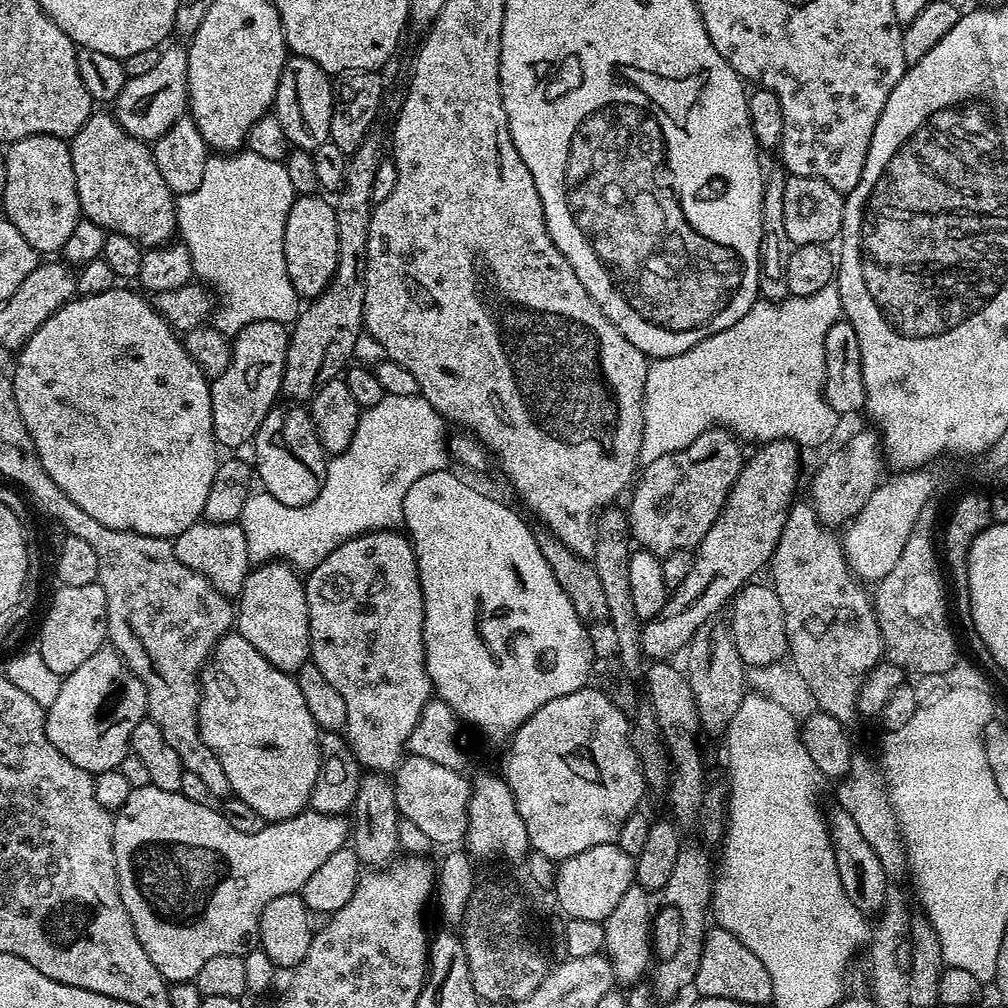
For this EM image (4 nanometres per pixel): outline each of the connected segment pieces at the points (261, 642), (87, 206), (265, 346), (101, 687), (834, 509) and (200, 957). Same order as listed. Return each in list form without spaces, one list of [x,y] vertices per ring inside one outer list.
[[[264,562],[249,571],[246,582],[242,586],[238,597],[238,631],[240,635],[246,638],[246,642],[250,642],[250,646],[254,646],[254,650],[258,650],[258,654],[262,654],[262,658],[266,658],[278,670],[295,674],[300,671],[302,665],[309,663],[312,639],[310,638],[310,626],[308,625],[308,603],[306,602],[306,594],[304,593],[304,580],[298,575],[297,569],[293,568],[291,564],[283,562]]]
[[[97,111],[70,140],[81,213],[108,232],[126,234],[144,248],[159,248],[177,231],[176,202],[170,186],[158,174],[151,147],[131,136],[115,115],[104,112]]]
[[[254,322],[231,341],[232,357],[225,373],[211,381],[210,427],[221,449],[251,445],[266,414],[277,403],[286,366],[289,329],[278,322]]]
[[[105,646],[78,670],[60,681],[58,698],[46,709],[48,741],[82,770],[93,774],[119,768],[128,753],[134,726],[145,720],[148,699],[142,682],[129,670],[119,652]]]
[[[869,429],[856,433],[842,448],[830,453],[812,478],[810,503],[819,520],[828,527],[839,528],[849,523],[882,480],[882,441],[875,429]]]
[[[151,786],[133,788],[130,798],[126,798],[126,802],[120,807],[120,811],[115,813],[112,821],[112,853],[116,863],[116,885],[120,891],[120,901],[134,926],[134,934],[142,944],[142,950],[146,952],[150,962],[169,982],[195,981],[198,970],[202,970],[202,966],[205,962],[210,962],[210,958],[218,958],[218,954],[244,956],[249,949],[255,949],[260,938],[262,910],[266,910],[266,906],[274,898],[299,893],[304,887],[306,878],[310,878],[310,874],[314,874],[314,870],[318,870],[318,866],[322,866],[322,862],[326,862],[326,858],[330,858],[334,850],[343,848],[349,843],[350,824],[346,821],[347,819],[339,816],[327,816],[321,812],[305,810],[296,816],[291,816],[288,820],[265,823],[264,828],[256,834],[246,834],[230,826],[223,811],[216,809],[215,812],[208,804],[190,802],[190,798],[180,795],[179,792],[167,792]]]

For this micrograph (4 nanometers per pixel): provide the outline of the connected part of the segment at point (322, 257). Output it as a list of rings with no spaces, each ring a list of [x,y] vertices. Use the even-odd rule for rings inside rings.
[[[320,194],[297,195],[286,220],[286,234],[284,235],[286,274],[290,274],[290,282],[294,286],[296,295],[301,298],[321,296],[325,288],[328,287],[328,283],[332,280],[333,274],[336,273],[336,264],[338,263],[338,222],[336,221],[336,210],[329,201],[327,204],[323,198],[325,199]]]

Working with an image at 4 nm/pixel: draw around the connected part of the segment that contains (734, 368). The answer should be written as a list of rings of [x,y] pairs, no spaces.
[[[830,283],[824,289],[818,290],[813,296],[800,297],[789,295],[781,304],[764,304],[758,302],[734,326],[698,342],[690,350],[686,350],[677,356],[662,356],[653,359],[648,366],[646,374],[646,386],[644,387],[644,429],[642,430],[642,446],[640,447],[640,460],[647,462],[654,458],[662,458],[671,452],[682,450],[694,442],[694,438],[701,436],[707,428],[723,426],[729,432],[735,434],[741,441],[756,440],[755,442],[767,442],[769,440],[790,439],[795,440],[797,445],[805,449],[816,448],[824,444],[836,432],[836,420],[838,414],[826,402],[824,397],[824,371],[826,370],[826,358],[824,357],[824,343],[826,332],[834,326],[834,322],[841,319],[842,309],[840,306],[840,292],[835,283]]]

